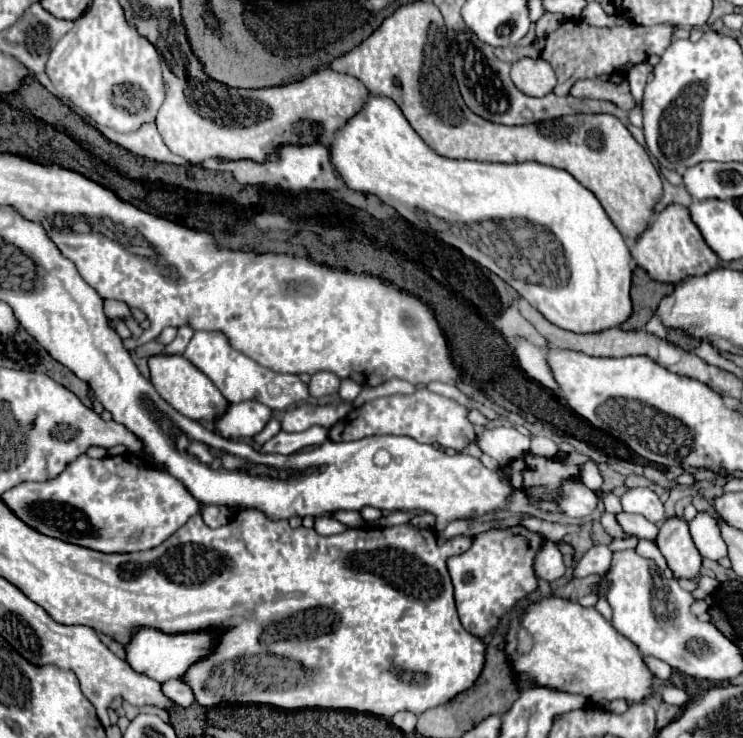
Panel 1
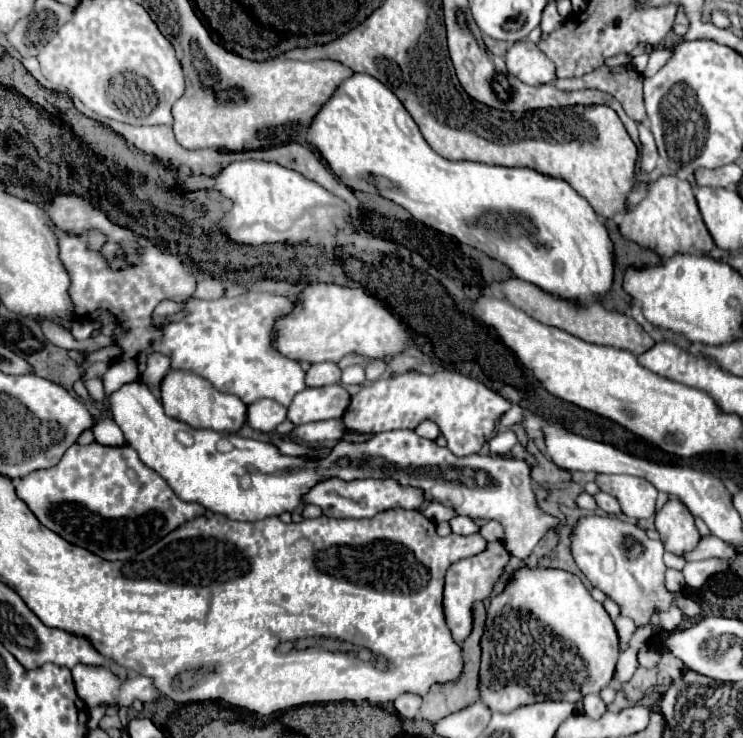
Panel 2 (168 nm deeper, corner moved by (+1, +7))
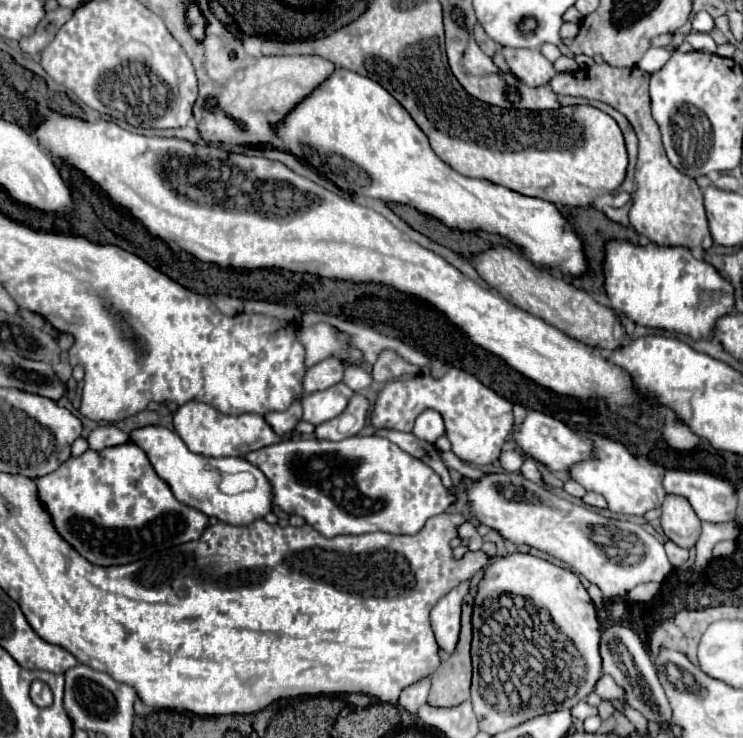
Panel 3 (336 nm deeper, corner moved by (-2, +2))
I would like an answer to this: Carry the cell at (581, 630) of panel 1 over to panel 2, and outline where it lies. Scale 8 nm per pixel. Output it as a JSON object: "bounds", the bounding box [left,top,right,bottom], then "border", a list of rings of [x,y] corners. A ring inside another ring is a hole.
{"bounds":[479,566,619,714],"border":[[[521,566],[511,576],[511,580],[503,588],[503,592],[497,594],[497,596],[493,596],[489,600],[489,606],[487,606],[485,632],[481,636],[481,670],[479,670],[479,692],[481,692],[481,700],[489,706],[489,710],[503,712],[503,714],[513,712],[519,706],[535,704],[535,702],[545,702],[545,700],[577,702],[577,700],[583,700],[583,696],[597,694],[601,688],[605,688],[607,684],[611,684],[611,678],[615,674],[617,656],[619,656],[619,638],[615,638],[615,626],[613,626],[609,614],[605,612],[603,604],[599,604],[597,600],[593,600],[593,596],[583,586],[583,582],[579,580],[579,576],[575,576],[575,574],[567,572],[567,570],[557,570],[557,568],[529,568],[529,566]]]}

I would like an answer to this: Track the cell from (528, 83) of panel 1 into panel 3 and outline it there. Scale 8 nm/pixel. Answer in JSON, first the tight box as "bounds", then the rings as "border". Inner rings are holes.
{"bounds":[494,47,556,87],"border":[[[502,47],[496,53],[494,63],[498,65],[498,69],[504,67],[508,73],[516,75],[522,83],[526,83],[530,87],[548,85],[550,79],[556,75],[554,65],[538,49]]]}

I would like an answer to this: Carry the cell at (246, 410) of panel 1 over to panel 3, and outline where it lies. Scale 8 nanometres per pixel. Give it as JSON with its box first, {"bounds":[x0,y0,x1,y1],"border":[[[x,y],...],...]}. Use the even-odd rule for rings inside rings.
{"bounds":[264,403,302,435],"border":[[[292,403],[286,411],[272,411],[264,419],[276,435],[286,435],[302,419],[302,407],[300,407],[300,403]]]}

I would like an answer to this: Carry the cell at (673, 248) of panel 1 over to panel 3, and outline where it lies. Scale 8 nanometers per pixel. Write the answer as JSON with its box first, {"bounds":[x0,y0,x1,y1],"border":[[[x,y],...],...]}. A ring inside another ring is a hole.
{"bounds":[550,63,712,249],"border":[[[608,63],[592,65],[588,69],[578,69],[574,73],[558,73],[550,87],[558,95],[580,95],[586,99],[596,99],[618,109],[630,125],[634,127],[640,151],[636,165],[636,191],[630,207],[630,225],[636,233],[648,237],[652,243],[662,247],[688,247],[688,249],[710,249],[712,235],[708,229],[700,187],[694,179],[682,175],[676,167],[666,159],[660,129],[650,115],[650,97],[648,97],[648,81],[650,75],[640,71],[638,67],[612,67]]]}

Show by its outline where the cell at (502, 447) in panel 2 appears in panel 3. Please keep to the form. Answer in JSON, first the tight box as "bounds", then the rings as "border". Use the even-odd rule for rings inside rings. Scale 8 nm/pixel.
{"bounds":[500,451,522,471],"border":[[[502,451],[500,453],[500,465],[504,471],[518,471],[522,467],[522,455],[518,451]]]}

